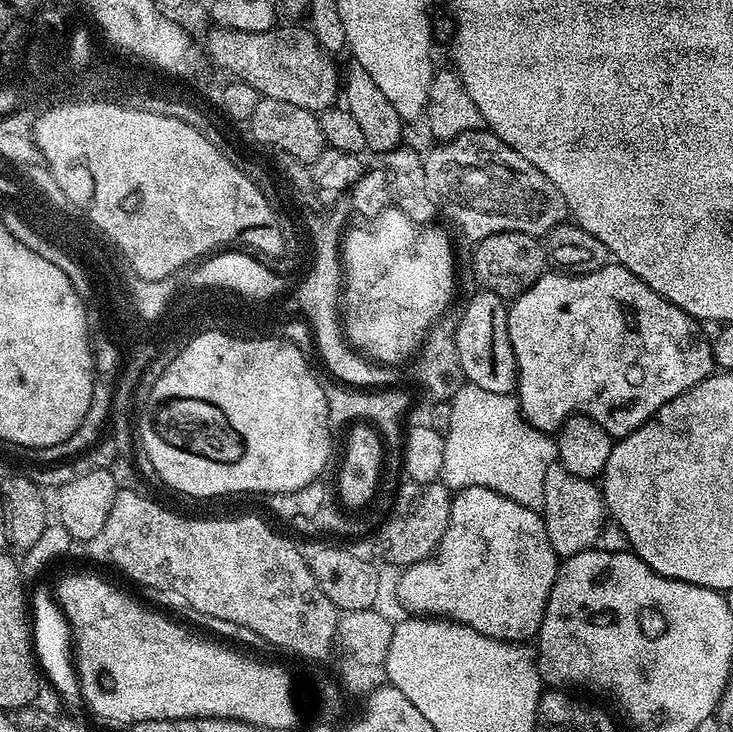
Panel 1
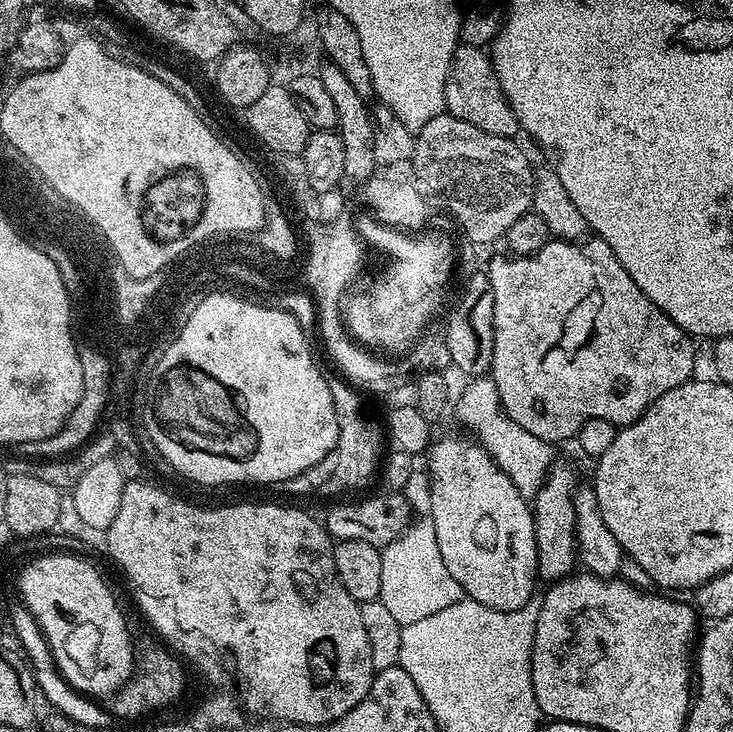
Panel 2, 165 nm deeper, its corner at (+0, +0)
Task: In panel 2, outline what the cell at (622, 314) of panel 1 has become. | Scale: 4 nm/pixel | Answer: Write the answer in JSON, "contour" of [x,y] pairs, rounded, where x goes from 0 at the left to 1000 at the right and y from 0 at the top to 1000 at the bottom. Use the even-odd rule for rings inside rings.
{"contour":[[[753,325],[720,350],[686,348],[674,351],[663,362],[666,384],[674,396],[674,489],[668,516],[674,527],[679,527],[679,544],[690,567],[707,577],[712,587],[723,587],[729,598],[739,598],[754,609],[763,608],[763,601],[775,601],[779,596],[782,600],[802,572],[825,572],[839,582],[855,582],[866,577],[898,544],[903,544],[909,533],[920,533],[920,527],[930,527],[937,519],[945,518],[952,482],[951,471],[944,471],[945,460],[924,445],[902,421],[892,418],[892,413],[887,413],[876,396],[870,396],[865,380],[854,374],[849,358],[838,352],[827,331],[817,325],[802,325],[791,332]]]}

